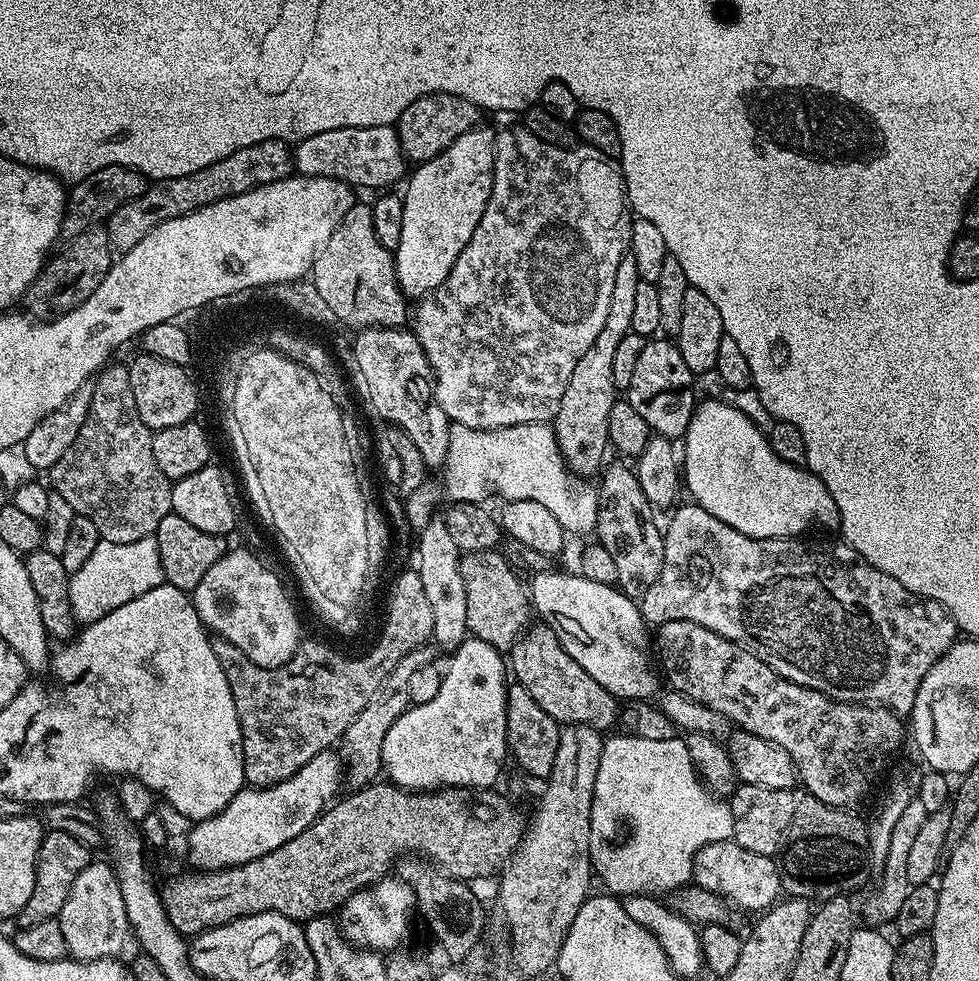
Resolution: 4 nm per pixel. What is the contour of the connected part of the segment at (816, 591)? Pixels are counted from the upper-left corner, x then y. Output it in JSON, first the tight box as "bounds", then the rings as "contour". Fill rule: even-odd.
{"bounds":[638,503,958,714],"contour":[[[687,503],[671,513],[672,521],[663,529],[664,561],[658,582],[638,600],[649,625],[685,620],[706,626],[753,652],[798,686],[824,692],[843,704],[887,706],[897,714],[911,713],[922,678],[958,639],[954,618],[937,600],[916,596],[898,578],[863,560],[849,544],[809,538],[750,538],[738,534],[734,526],[718,522],[700,504]]]}

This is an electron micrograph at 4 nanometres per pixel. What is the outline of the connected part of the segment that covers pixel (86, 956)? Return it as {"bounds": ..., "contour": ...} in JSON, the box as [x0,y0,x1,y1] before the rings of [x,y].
{"bounds":[57,861,131,963],"contour":[[[89,861],[86,869],[71,884],[70,894],[57,916],[66,940],[69,955],[84,963],[115,959],[130,938],[131,928],[126,917],[120,881],[111,863]]]}

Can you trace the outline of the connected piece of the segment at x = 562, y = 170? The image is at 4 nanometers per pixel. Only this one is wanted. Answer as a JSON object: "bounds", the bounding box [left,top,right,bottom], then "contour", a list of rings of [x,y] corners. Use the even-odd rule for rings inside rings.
{"bounds":[414,126,633,430],"contour":[[[523,126],[496,132],[492,189],[482,214],[482,222],[474,226],[474,234],[470,234],[466,250],[458,254],[458,262],[454,262],[450,274],[446,274],[446,282],[429,292],[417,303],[420,305],[414,308],[414,331],[432,367],[436,386],[434,399],[438,406],[442,406],[452,424],[470,426],[474,430],[502,430],[506,426],[546,424],[555,420],[558,402],[570,382],[570,374],[574,374],[574,366],[578,366],[578,358],[590,350],[594,338],[598,338],[598,330],[602,330],[606,322],[606,313],[610,311],[610,294],[614,294],[614,274],[618,274],[618,262],[622,262],[629,251],[633,220],[628,190],[624,186],[624,174],[613,157],[587,146],[559,148],[556,144],[538,138]]]}

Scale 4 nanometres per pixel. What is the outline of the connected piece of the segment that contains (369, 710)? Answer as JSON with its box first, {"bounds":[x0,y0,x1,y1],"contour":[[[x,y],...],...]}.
{"bounds":[342,646,434,789],"contour":[[[425,646],[406,654],[406,658],[402,658],[402,662],[398,662],[398,666],[394,666],[394,670],[390,670],[390,674],[384,680],[380,691],[368,703],[366,710],[362,710],[362,714],[358,714],[358,718],[354,718],[354,722],[350,722],[350,726],[344,732],[342,760],[347,765],[347,783],[349,780],[353,789],[363,788],[373,783],[381,775],[382,742],[386,742],[386,734],[390,731],[390,726],[394,726],[394,722],[398,722],[401,714],[408,711],[410,707],[408,691],[406,690],[406,682],[410,682],[410,674],[414,674],[414,670],[418,670],[422,666],[433,663],[434,657],[432,657],[430,649],[432,648]]]}

